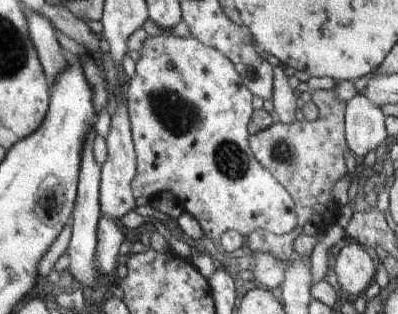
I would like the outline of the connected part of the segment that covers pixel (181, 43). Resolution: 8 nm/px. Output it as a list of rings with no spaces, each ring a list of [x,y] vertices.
[[[156,35],[148,37],[140,48],[141,57],[135,62],[135,75],[129,80],[129,91],[127,98],[129,121],[131,124],[131,133],[136,151],[136,174],[131,183],[133,197],[144,197],[150,199],[163,193],[163,191],[171,191],[177,199],[179,206],[183,210],[188,211],[197,219],[203,235],[207,239],[220,239],[221,235],[226,231],[238,231],[241,237],[248,237],[249,233],[263,230],[274,233],[276,236],[287,235],[297,227],[298,216],[295,211],[295,204],[289,192],[255,159],[253,152],[250,150],[248,137],[250,136],[248,125],[251,121],[254,111],[251,100],[253,94],[245,87],[241,76],[235,69],[235,66],[219,53],[217,49],[209,47],[193,36],[188,38],[180,38],[172,35]]]

